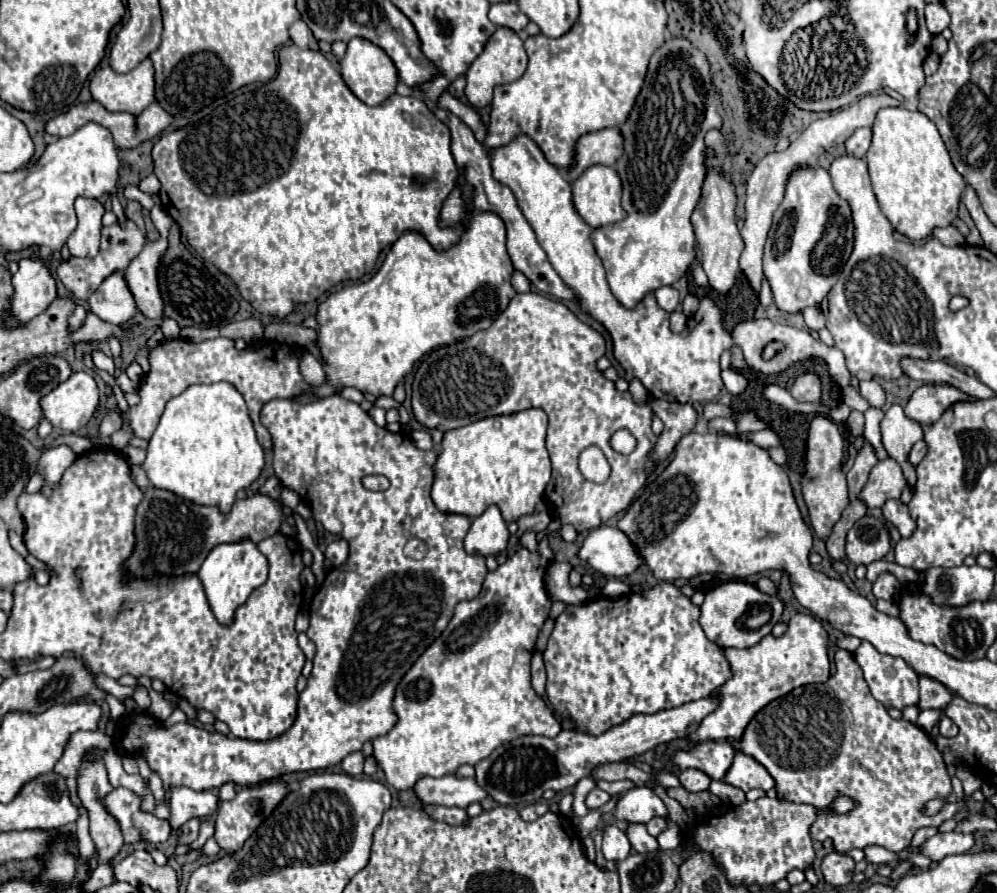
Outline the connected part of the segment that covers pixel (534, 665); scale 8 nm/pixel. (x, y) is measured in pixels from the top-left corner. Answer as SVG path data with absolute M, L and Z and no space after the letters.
M535 651L531 659L531 683L538 696L545 696L546 670L543 662L542 652Z

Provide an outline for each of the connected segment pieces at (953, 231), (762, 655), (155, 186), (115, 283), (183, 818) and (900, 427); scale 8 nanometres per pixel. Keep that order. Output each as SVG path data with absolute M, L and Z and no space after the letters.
M950 225L950 227L944 227L944 229L934 229L932 235L940 241L944 241L944 245L964 245L966 243L966 237L958 231L956 225Z
M796 613L790 623L788 629L782 637L772 637L766 635L758 645L750 647L750 649L724 649L724 655L732 667L732 679L726 681L716 693L720 695L720 705L714 713L710 713L698 727L696 733L692 733L690 737L694 741L718 741L718 739L728 739L728 737L740 737L744 727L748 725L748 721L754 717L756 711L760 711L766 703L770 703L772 699L778 699L786 693L790 693L792 689L800 687L800 685L808 685L808 683L824 683L830 677L830 661L828 661L828 633L824 629L824 625L820 623L820 619L812 617L812 615L804 615L804 613Z
M148 175L146 179L142 179L142 181L140 181L138 189L140 189L140 191L144 191L144 193L148 193L148 195L156 195L156 193L158 193L158 189L160 189L160 181L158 181L154 175Z
M112 273L88 299L90 309L108 323L124 325L128 323L136 313L136 303L132 299L132 293L126 287L126 281L122 273Z
M174 787L170 791L170 827L176 831L192 817L210 817L218 807L218 797L212 791L194 791L188 787Z
M892 405L880 423L882 429L882 443L888 451L888 455L898 461L898 465L904 471L904 477L910 487L916 483L916 469L908 461L908 455L912 451L912 445L924 437L924 431L918 423L910 421L904 415L904 409L900 405Z

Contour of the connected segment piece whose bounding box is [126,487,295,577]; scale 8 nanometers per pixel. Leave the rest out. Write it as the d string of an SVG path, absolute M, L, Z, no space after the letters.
M148 487L142 503L138 505L136 549L126 563L126 569L138 577L150 577L156 571L162 575L196 573L216 545L242 541L246 537L260 543L262 539L278 533L284 521L295 526L293 517L284 513L284 503L270 495L256 493L246 499L238 499L230 513L220 513L216 507L196 505L176 497L176 493L164 493L164 489Z

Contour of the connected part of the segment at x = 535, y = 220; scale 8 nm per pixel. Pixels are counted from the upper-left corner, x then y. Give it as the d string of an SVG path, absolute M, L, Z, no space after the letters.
M518 135L506 147L492 151L490 161L494 179L514 193L518 207L534 229L548 261L562 281L576 293L580 309L600 321L610 333L614 359L626 371L626 381L640 379L654 399L678 403L712 401L722 389L720 355L736 343L730 331L722 327L720 307L710 297L704 297L682 333L670 331L668 313L658 307L654 293L648 293L636 309L624 309L624 305L612 297L600 257L596 257L596 249L592 249L592 227L584 225L576 209L572 209L570 181L544 159L538 145L526 135Z

